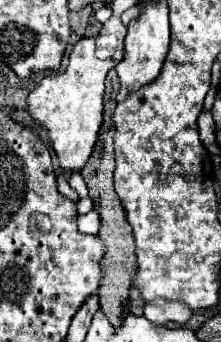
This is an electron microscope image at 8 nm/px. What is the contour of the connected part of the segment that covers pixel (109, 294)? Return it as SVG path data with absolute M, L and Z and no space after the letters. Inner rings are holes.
M107 92L107 100L105 100L105 122L99 134L99 142L89 158L89 162L83 166L81 176L87 182L89 188L89 198L93 200L93 210L101 214L101 234L99 238L105 242L107 246L107 254L103 260L103 272L105 278L101 282L101 288L97 290L99 296L99 304L101 310L105 312L105 316L109 318L111 324L119 326L125 312L127 312L127 304L129 304L129 288L131 288L131 280L135 276L135 240L133 240L133 230L127 222L125 210L121 206L121 200L117 198L115 190L113 190L113 170L115 170L115 152L113 152L113 136L115 136L115 124L111 122L111 112L115 108L115 100L113 100L113 92Z

